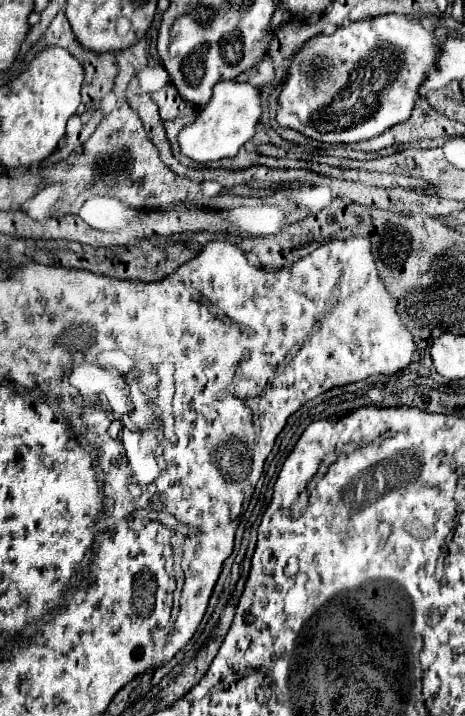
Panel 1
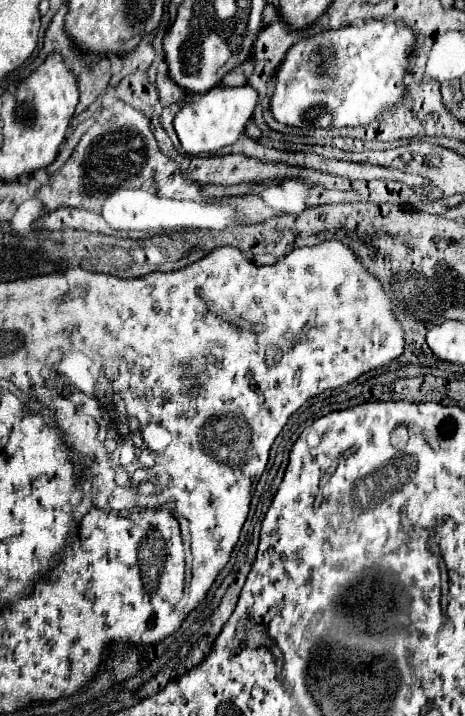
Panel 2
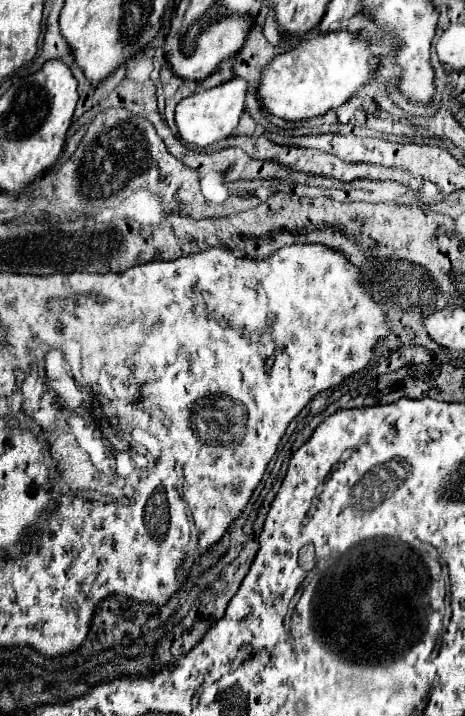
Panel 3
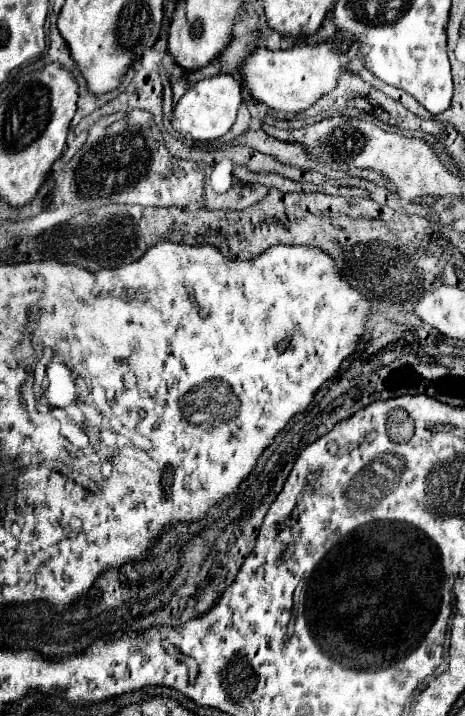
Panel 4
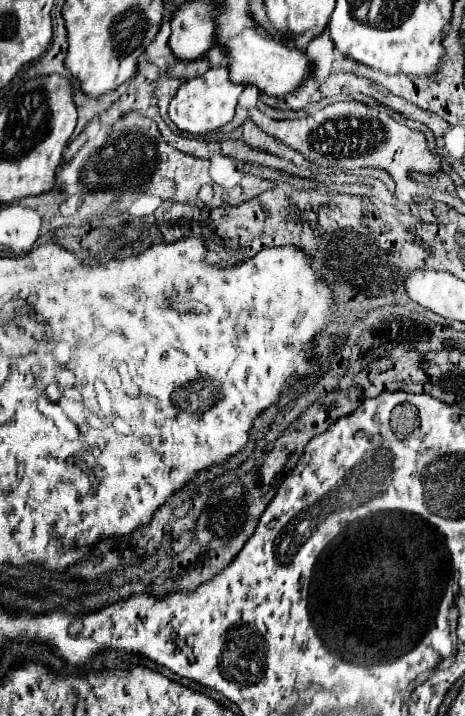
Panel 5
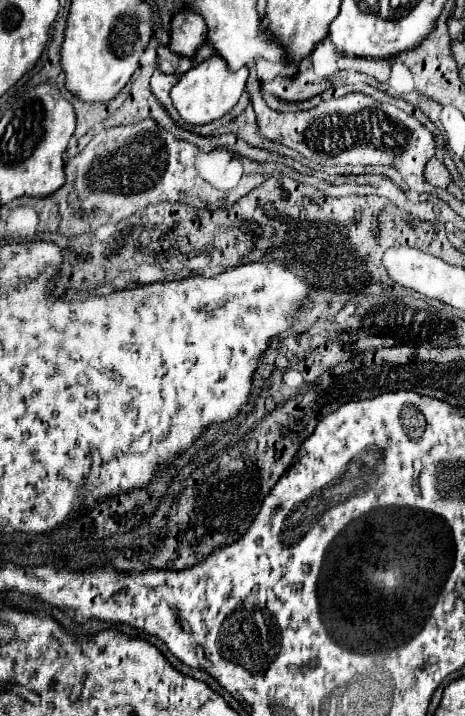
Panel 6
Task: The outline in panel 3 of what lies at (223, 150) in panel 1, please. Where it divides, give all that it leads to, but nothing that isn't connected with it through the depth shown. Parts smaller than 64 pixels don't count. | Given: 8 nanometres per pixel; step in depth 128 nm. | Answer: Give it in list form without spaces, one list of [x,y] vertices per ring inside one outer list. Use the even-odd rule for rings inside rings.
[[[232,78],[216,88],[198,90],[192,96],[184,98],[176,106],[176,126],[178,126],[180,138],[198,148],[206,148],[214,142],[220,142],[228,136],[232,136],[232,132],[238,126],[238,118],[246,108],[246,88],[248,88],[248,84],[244,80]]]

